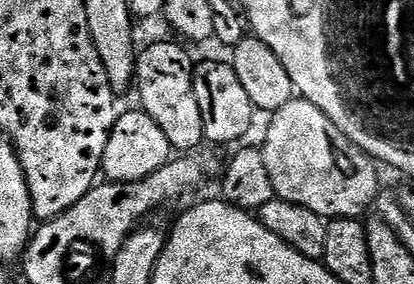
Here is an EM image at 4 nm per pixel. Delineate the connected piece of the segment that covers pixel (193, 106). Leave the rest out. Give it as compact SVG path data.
M153 43L149 48L142 50L137 56L137 78L135 80L135 92L141 98L140 110L145 111L163 129L167 141L173 146L174 152L193 153L198 150L200 143L206 142L203 133L203 113L199 113L199 101L195 101L195 89L193 88L194 60L189 60L189 55L177 43Z

